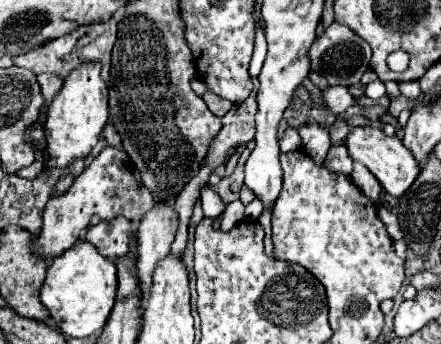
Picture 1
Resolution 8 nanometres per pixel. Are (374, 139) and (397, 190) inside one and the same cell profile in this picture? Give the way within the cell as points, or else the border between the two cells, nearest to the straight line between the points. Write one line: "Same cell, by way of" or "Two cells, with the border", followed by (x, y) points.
Same cell, by way of (391, 177)

